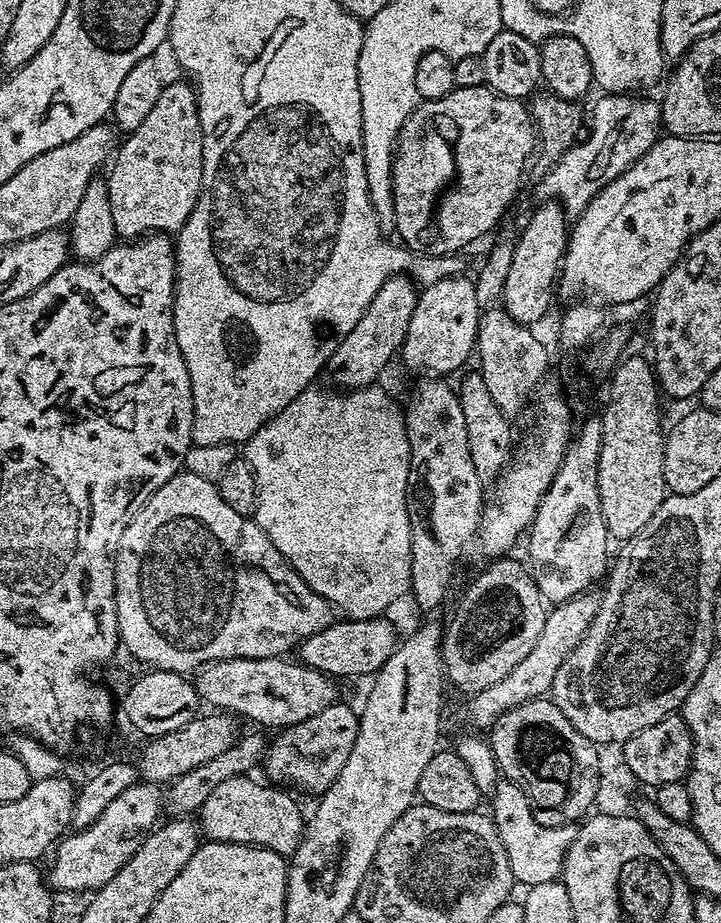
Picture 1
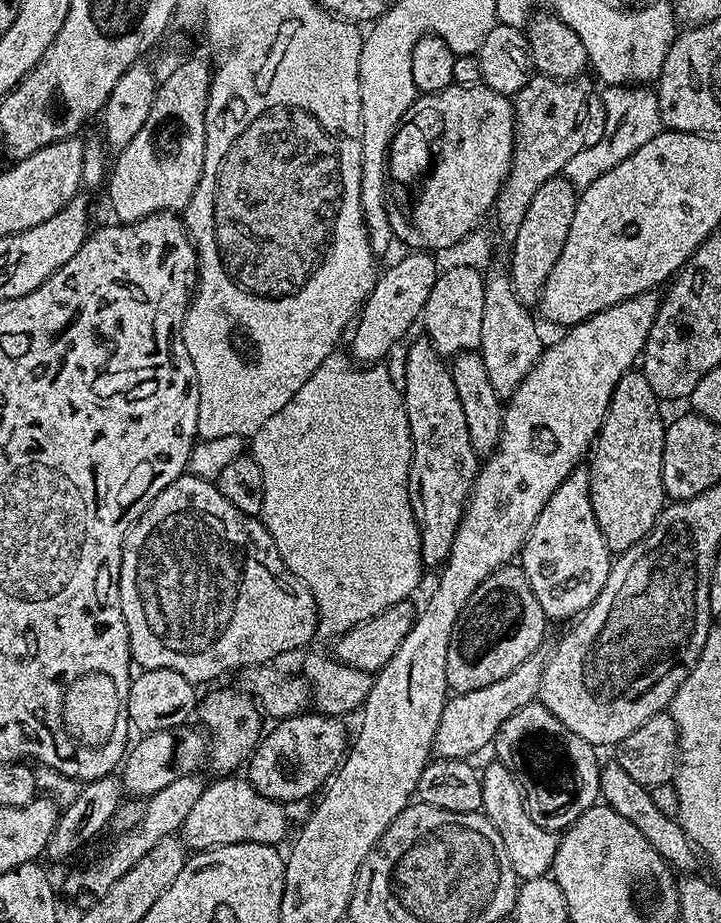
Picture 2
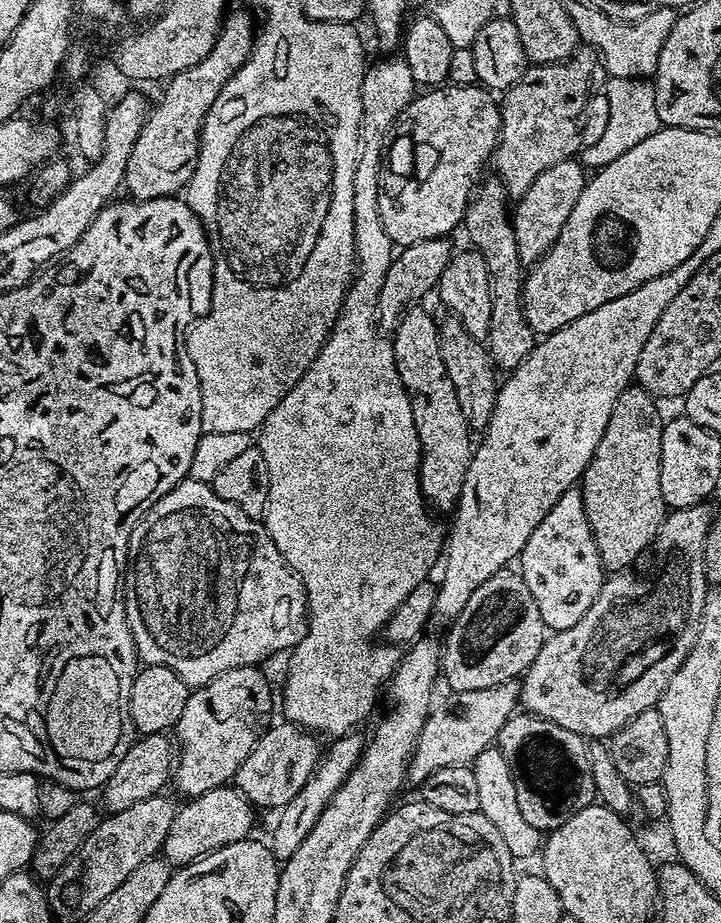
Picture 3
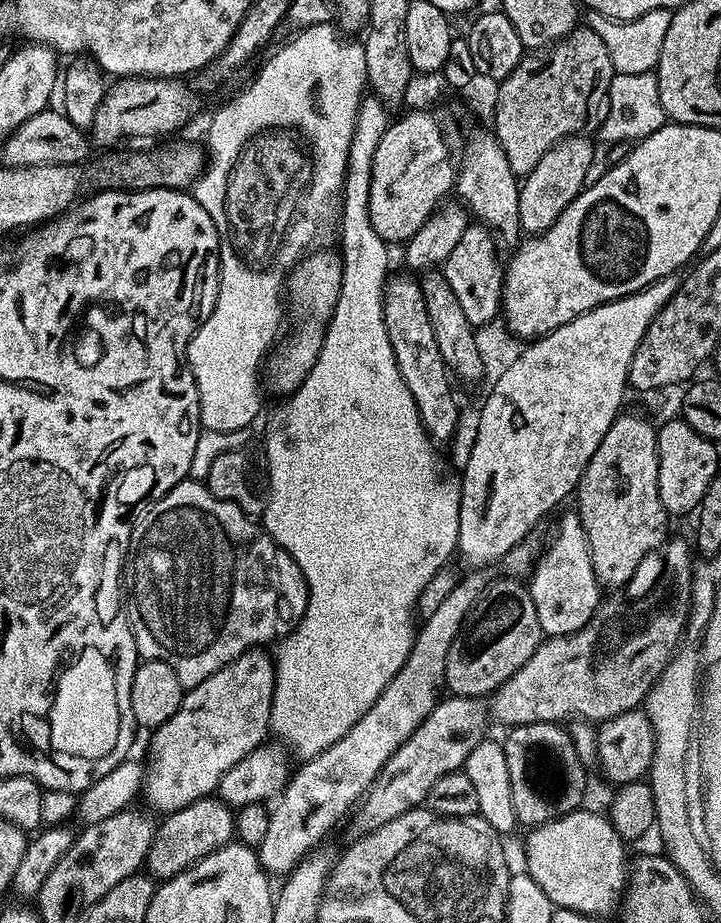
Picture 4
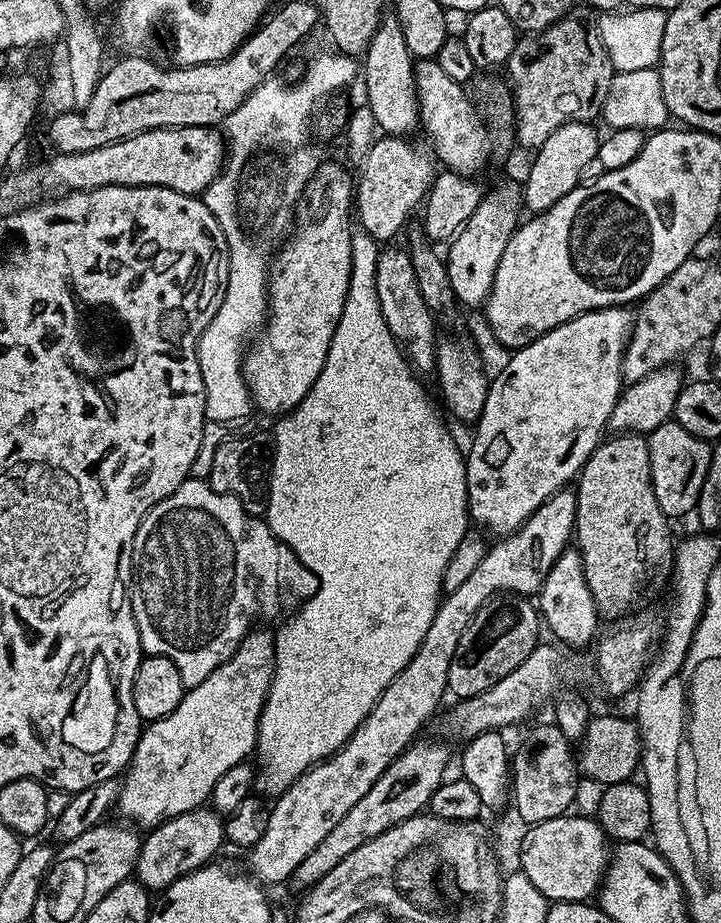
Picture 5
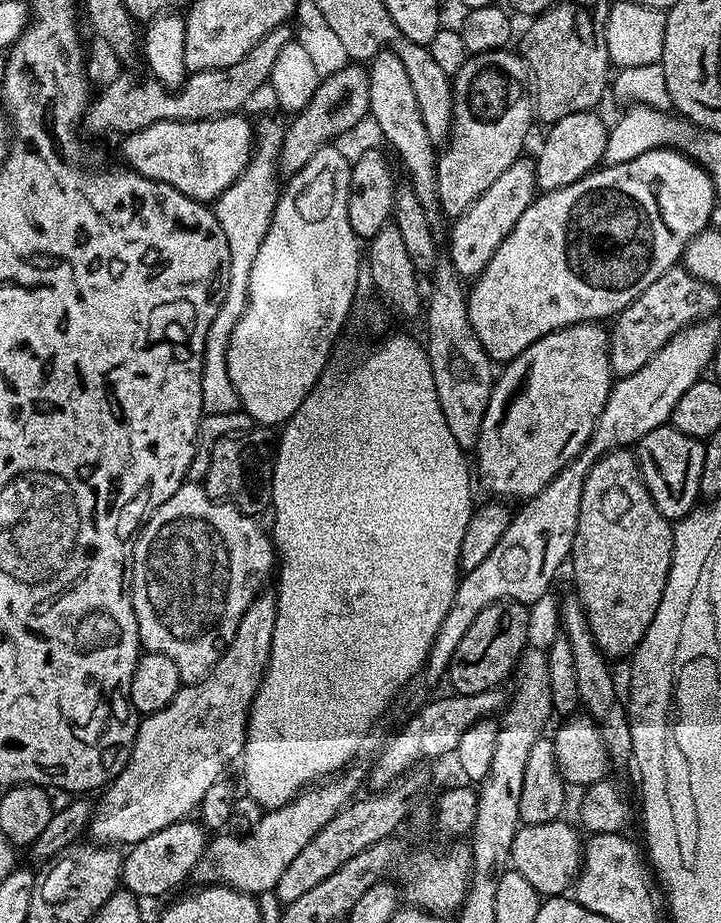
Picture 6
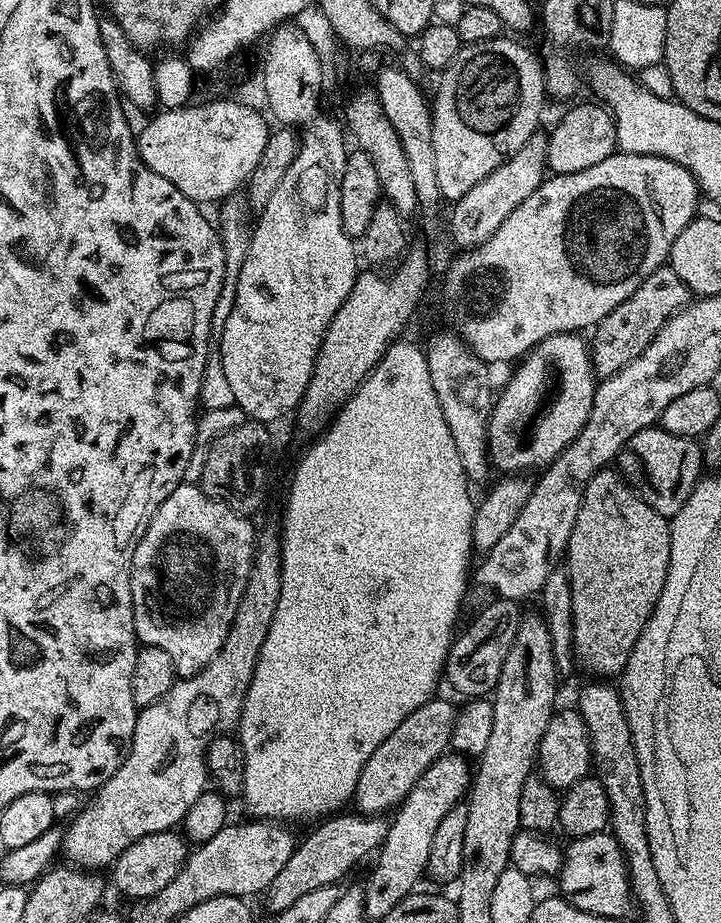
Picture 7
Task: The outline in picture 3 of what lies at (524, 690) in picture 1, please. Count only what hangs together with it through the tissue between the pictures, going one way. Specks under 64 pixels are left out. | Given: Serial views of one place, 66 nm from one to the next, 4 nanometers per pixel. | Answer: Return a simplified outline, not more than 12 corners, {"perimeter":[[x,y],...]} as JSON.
{"perimeter":[[519,679],[449,691],[429,712],[408,765],[471,765],[520,704]]}

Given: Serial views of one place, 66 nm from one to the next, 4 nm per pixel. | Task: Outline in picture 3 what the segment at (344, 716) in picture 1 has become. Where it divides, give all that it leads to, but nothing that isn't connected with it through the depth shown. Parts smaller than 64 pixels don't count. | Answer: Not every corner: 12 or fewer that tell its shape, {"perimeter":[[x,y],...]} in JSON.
{"perimeter":[[273,723],[234,787],[257,809],[285,808],[322,759],[298,724]]}

